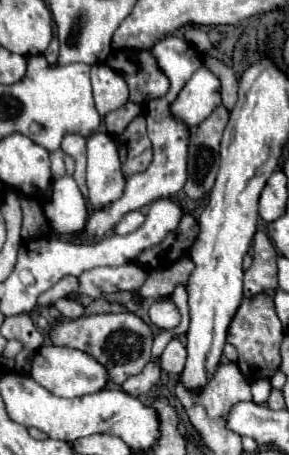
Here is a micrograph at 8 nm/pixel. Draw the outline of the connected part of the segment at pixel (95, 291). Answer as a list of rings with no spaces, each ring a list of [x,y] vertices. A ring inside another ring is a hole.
[[[137,264],[125,266],[103,266],[87,270],[79,276],[79,290],[77,296],[99,298],[101,294],[113,292],[139,292],[143,282],[147,280],[147,270]]]

